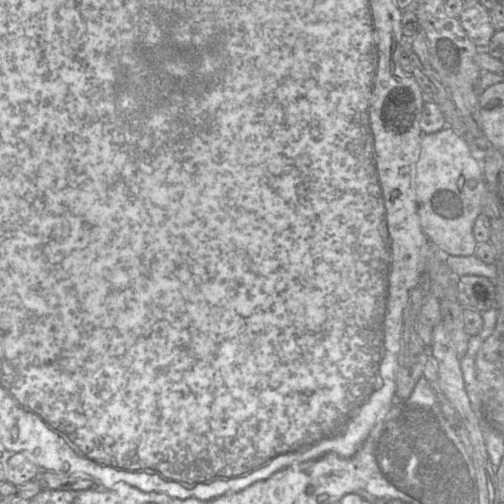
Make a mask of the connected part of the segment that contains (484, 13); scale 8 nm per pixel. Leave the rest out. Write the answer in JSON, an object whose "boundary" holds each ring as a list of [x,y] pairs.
{"boundary":[[[479,1],[466,3],[458,19],[470,40],[479,49],[486,49],[495,32],[489,10]]]}

